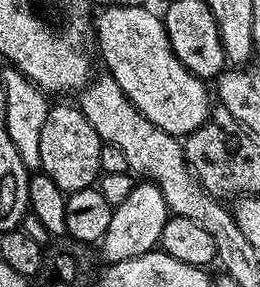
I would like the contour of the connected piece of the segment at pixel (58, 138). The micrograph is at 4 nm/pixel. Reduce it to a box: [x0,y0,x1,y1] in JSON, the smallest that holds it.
[40,103,102,194]

